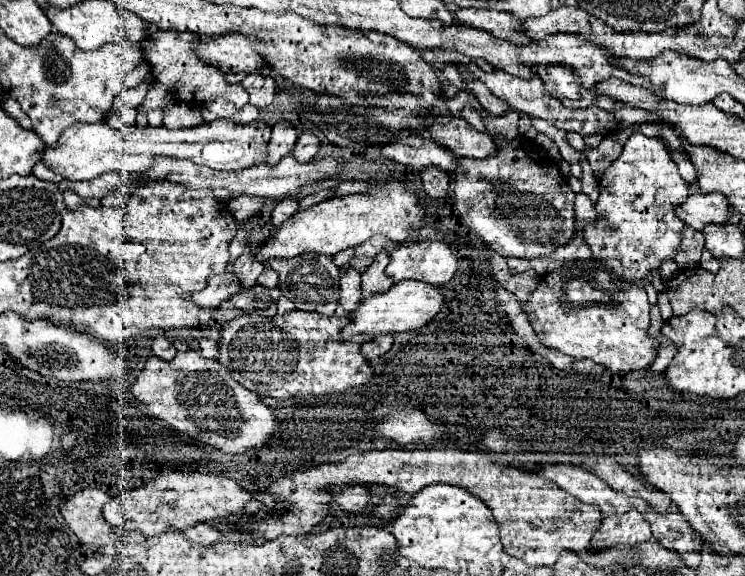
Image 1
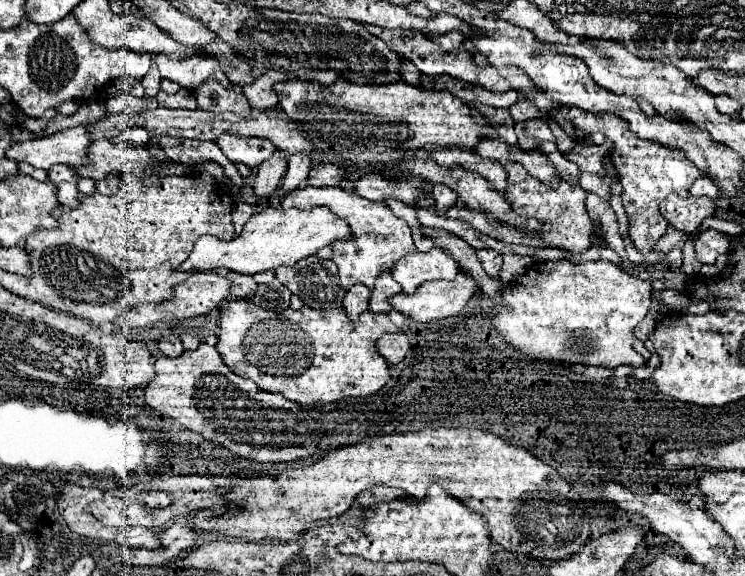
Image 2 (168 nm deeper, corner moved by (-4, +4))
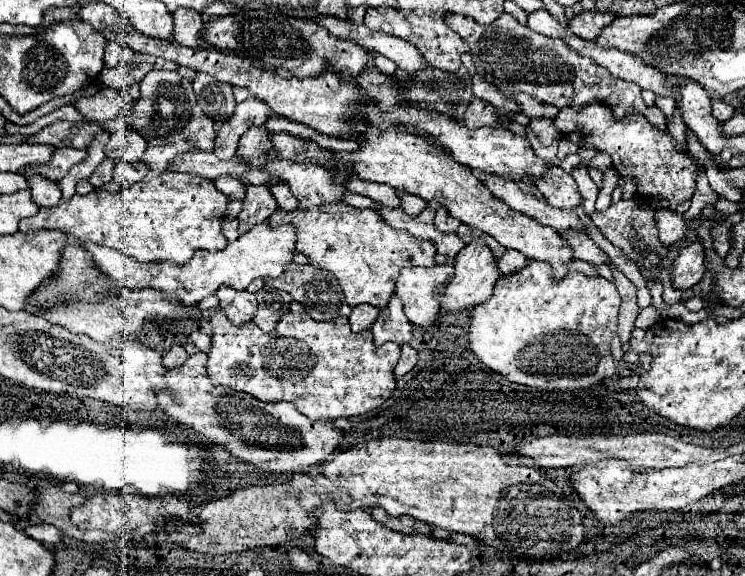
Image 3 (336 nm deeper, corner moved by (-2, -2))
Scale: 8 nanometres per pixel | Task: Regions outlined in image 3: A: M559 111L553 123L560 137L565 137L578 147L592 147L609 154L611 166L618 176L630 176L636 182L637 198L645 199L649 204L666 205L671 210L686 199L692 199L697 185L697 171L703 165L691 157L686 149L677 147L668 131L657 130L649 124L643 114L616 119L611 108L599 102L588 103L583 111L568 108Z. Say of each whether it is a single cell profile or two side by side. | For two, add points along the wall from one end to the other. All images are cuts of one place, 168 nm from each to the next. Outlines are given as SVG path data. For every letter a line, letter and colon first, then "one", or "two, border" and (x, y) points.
A: one

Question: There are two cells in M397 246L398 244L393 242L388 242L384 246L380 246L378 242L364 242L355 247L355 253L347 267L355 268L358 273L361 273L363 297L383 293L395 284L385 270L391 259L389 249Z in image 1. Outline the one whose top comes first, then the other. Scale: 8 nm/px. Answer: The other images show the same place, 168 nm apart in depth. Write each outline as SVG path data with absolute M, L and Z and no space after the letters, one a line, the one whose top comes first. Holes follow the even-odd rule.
M364 242L364 244L355 247L355 253L353 253L353 258L350 259L347 267L355 268L358 273L364 273L366 268L374 262L377 254L383 251L389 251L389 249L397 246L398 244L393 242L388 242L384 246L380 246L378 242Z
M383 251L376 255L374 262L361 273L361 292L363 297L389 290L392 284L390 276L386 274L386 266L390 263L389 251Z

